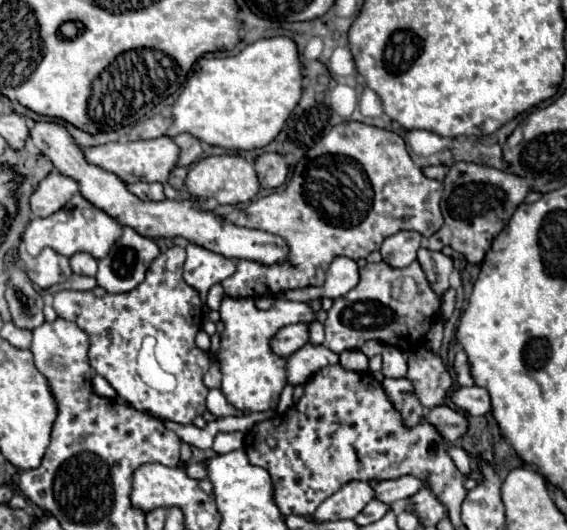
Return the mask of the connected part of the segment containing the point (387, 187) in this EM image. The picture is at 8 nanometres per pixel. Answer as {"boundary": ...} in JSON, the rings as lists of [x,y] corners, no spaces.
{"boundary":[[[346,121],[346,123],[340,123],[336,127],[330,129],[328,135],[324,135],[320,139],[320,143],[316,143],[312,149],[308,149],[308,153],[298,161],[298,165],[294,167],[294,173],[292,173],[292,179],[288,181],[286,189],[280,191],[280,193],[272,193],[272,195],[266,195],[266,197],[260,197],[256,201],[250,201],[242,215],[236,219],[236,225],[260,229],[266,232],[278,235],[282,239],[286,239],[288,247],[290,247],[290,261],[286,265],[282,265],[282,271],[270,271],[270,267],[264,267],[264,265],[258,265],[258,263],[250,263],[245,259],[239,259],[236,263],[236,273],[228,279],[222,281],[222,287],[224,287],[224,293],[228,297],[252,297],[252,299],[258,299],[262,295],[276,295],[284,289],[296,289],[296,287],[306,287],[306,285],[322,285],[324,279],[326,279],[326,271],[332,263],[334,257],[342,255],[342,257],[350,257],[350,259],[360,259],[360,257],[368,257],[372,251],[378,251],[382,241],[398,231],[404,231],[404,229],[410,229],[410,231],[418,231],[420,235],[424,237],[432,237],[444,223],[442,219],[442,213],[440,213],[440,195],[442,195],[442,183],[436,181],[436,179],[428,179],[422,169],[418,165],[414,165],[410,153],[408,153],[408,147],[404,143],[404,139],[392,131],[386,131],[386,129],[380,129],[380,127],[370,127],[370,125],[364,125],[364,123],[358,123],[358,121]]]}

